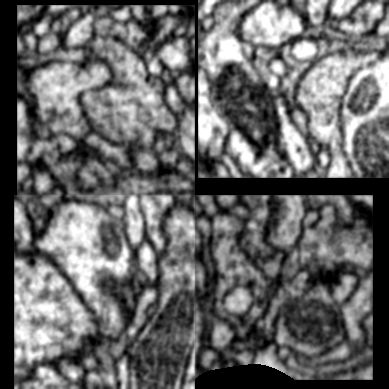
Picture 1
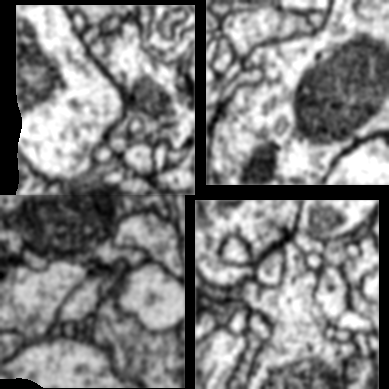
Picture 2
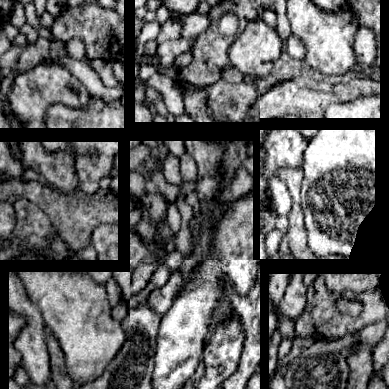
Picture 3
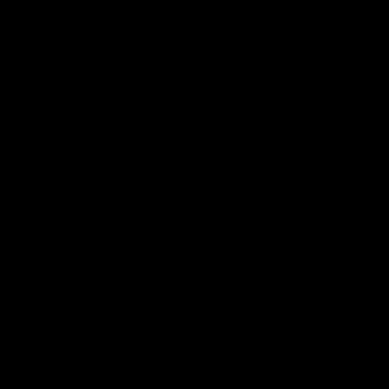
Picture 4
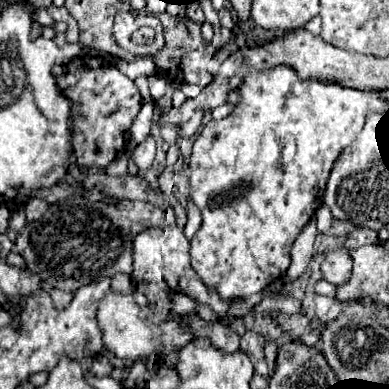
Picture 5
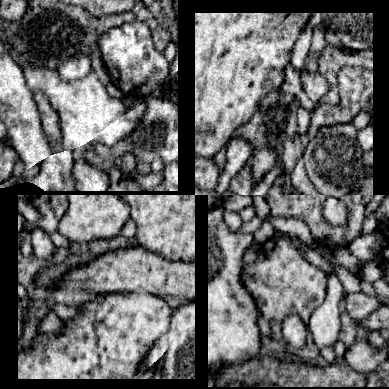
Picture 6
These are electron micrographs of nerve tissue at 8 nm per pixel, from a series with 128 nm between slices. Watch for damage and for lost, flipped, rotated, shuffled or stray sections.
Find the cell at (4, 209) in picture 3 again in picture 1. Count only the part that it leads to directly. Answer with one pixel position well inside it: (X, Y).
(45, 183)

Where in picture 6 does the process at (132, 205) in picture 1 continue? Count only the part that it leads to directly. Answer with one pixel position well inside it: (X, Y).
(79, 69)

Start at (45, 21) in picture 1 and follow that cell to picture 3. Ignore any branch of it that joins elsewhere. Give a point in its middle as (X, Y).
(18, 18)

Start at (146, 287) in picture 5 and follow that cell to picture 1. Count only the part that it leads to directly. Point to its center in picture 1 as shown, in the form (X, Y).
(155, 204)

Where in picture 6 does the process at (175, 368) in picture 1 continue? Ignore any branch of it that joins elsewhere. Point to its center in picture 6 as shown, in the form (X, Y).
(163, 134)

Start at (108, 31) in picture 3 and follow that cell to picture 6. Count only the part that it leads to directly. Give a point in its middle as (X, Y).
(300, 195)

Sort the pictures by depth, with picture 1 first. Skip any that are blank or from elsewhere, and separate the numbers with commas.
1, 3, 6, 5, 2

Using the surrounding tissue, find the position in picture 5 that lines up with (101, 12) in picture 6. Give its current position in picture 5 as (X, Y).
(125, 217)

